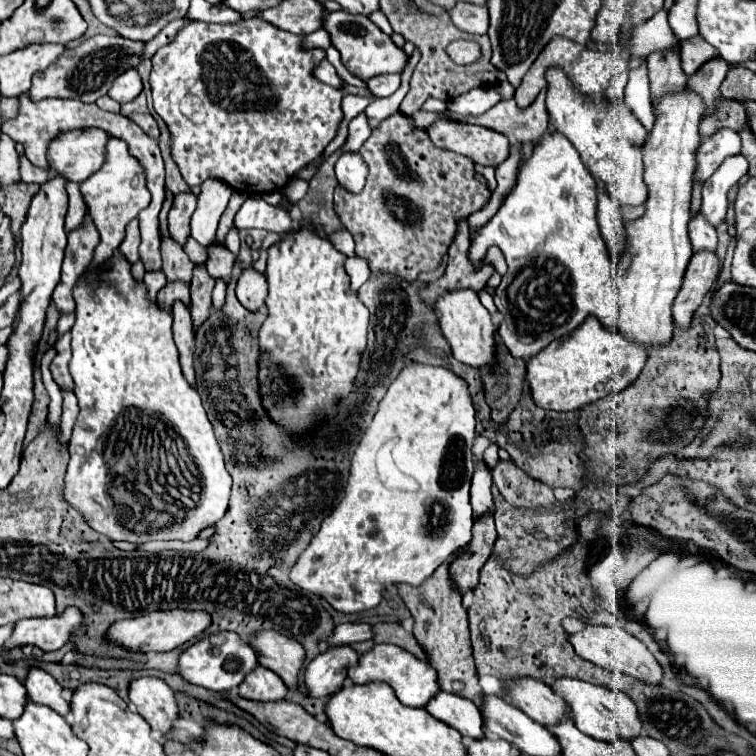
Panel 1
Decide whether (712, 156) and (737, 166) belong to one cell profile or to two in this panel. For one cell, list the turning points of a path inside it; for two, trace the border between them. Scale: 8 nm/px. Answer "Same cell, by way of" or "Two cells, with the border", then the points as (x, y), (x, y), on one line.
Two cells, with the border (701, 185), (717, 172), (717, 169), (719, 169), (727, 157), (740, 154)

